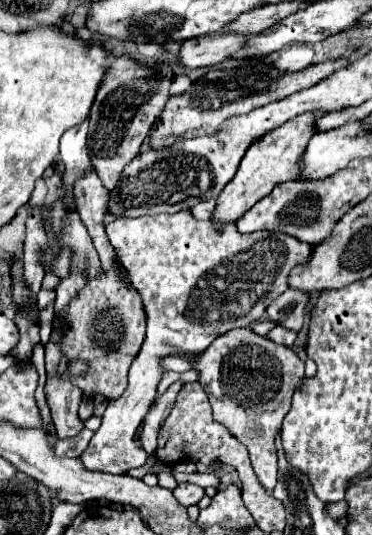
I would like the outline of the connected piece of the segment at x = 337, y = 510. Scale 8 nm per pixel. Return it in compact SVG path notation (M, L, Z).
M343 499L343 501L337 501L337 503L327 503L327 507L325 507L327 511L327 515L329 517L335 517L335 519L339 519L339 517L345 517L347 513L349 513L349 505L347 505L347 501Z

